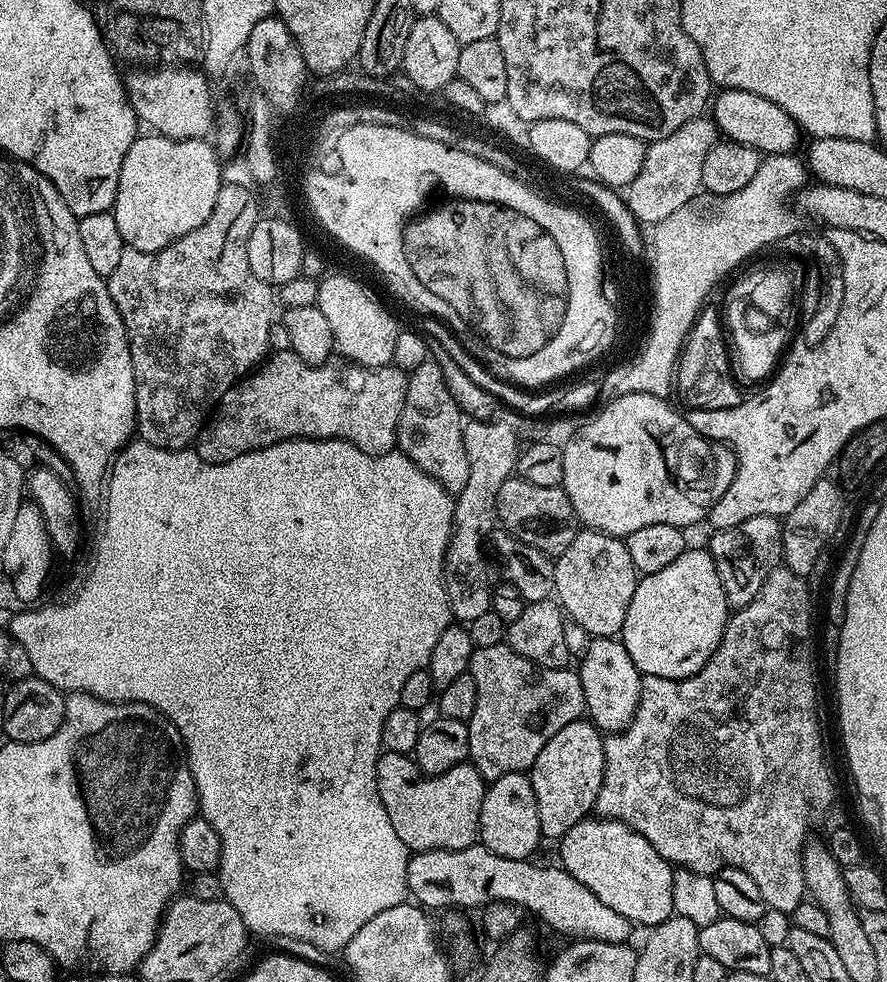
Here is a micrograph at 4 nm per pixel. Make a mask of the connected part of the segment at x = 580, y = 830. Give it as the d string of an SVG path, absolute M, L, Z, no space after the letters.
M589 818L578 822L578 826L574 826L566 835L560 837L558 847L560 847L559 863L567 872L578 878L578 882L582 882L582 886L586 886L590 894L595 894L600 901L606 902L610 910L618 910L618 914L622 914L622 918L631 920L633 925L645 924L645 929L651 930L658 924L665 924L673 916L673 865L669 864L666 858L662 858L662 854L658 854L658 850L654 850L654 846L650 846L650 842L646 842L642 834L638 834L622 821Z

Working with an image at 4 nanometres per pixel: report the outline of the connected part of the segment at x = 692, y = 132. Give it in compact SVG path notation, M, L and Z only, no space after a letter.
M710 118L691 120L686 122L686 126L678 126L674 134L651 141L644 150L642 170L638 170L638 176L626 189L626 203L632 211L632 217L641 225L655 226L685 207L684 192L697 191L702 158L706 158L717 142L718 129Z

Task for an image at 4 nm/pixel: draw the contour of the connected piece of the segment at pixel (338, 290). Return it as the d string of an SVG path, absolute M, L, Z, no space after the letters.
M325 275L318 283L315 306L326 317L335 347L345 361L364 368L386 368L392 364L394 342L402 328L366 285L359 284L352 276Z

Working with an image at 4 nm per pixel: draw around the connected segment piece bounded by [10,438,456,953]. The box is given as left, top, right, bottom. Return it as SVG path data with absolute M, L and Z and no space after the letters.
M133 438L133 439L131 439L131 440L129 440L129 441L128 441L128 443L127 443L127 444L125 444L125 445L124 445L124 447L123 447L123 448L121 448L121 449L120 449L120 451L119 451L119 452L117 452L117 453L116 453L116 459L115 459L115 460L113 460L113 461L112 461L112 463L111 463L111 465L110 465L110 471L109 471L109 473L108 473L108 475L107 475L107 477L106 477L106 489L107 489L107 488L108 488L108 501L106 501L106 502L105 502L105 504L104 504L104 529L102 529L102 530L101 530L101 532L100 532L100 541L98 541L98 542L97 542L97 544L96 544L96 557L94 557L94 558L93 558L93 560L92 560L92 569L90 569L90 570L89 570L89 572L86 572L86 575L85 575L85 576L84 576L84 577L83 577L83 584L82 584L82 586L81 586L81 588L80 588L80 589L79 589L79 590L78 590L78 592L77 592L77 594L76 594L76 597L75 597L75 598L74 598L74 599L73 599L73 600L72 600L72 601L70 601L70 602L68 602L68 603L61 603L61 602L60 602L60 603L57 603L57 604L56 604L56 606L57 606L57 608L56 608L56 609L54 609L54 610L53 610L53 612L51 612L51 610L50 610L50 609L48 609L48 608L32 608L32 607L29 607L29 608L28 608L28 609L27 609L27 610L25 610L25 611L22 611L22 612L18 612L18 613L15 613L15 615L13 615L13 616L12 616L12 617L11 617L11 620L12 620L12 628L10 628L10 634L11 634L11 635L12 635L12 637L14 637L14 638L15 638L15 639L16 639L16 640L17 640L17 641L18 641L18 642L22 642L22 646L26 646L26 654L30 654L30 662L31 662L31 663L32 663L32 671L33 671L33 673L35 673L35 675L37 675L37 676L39 676L39 677L40 677L40 679L42 679L42 680L44 680L44 681L45 681L45 682L46 682L46 683L48 683L48 684L53 684L53 686L54 686L54 687L55 687L55 688L58 688L58 689L60 689L60 691L61 691L61 692L63 692L63 693L65 693L65 694L71 694L71 693L74 693L74 692L85 692L85 693L86 693L86 694L90 694L90 695L91 695L91 696L97 696L97 698L98 698L98 699L99 699L99 700L109 700L109 701L110 701L110 702L114 702L114 703L115 703L115 704L149 704L149 705L150 705L150 707L151 707L151 708L156 708L156 709L157 709L157 710L158 710L158 711L160 711L160 712L161 712L161 713L162 713L162 714L163 714L163 715L164 715L164 716L165 716L165 717L166 717L166 718L170 718L170 722L171 722L171 723L172 723L172 725L173 725L173 726L175 726L175 728L176 728L176 729L177 729L177 730L178 730L178 731L180 731L180 733L181 733L181 734L182 734L182 738L183 738L183 739L184 739L184 750L185 750L185 753L186 753L186 755L187 755L187 757L188 757L188 765L189 765L189 766L190 766L190 774L191 774L191 775L192 775L192 777L193 777L193 778L194 778L194 782L195 782L195 783L196 783L196 798L197 798L197 801L198 801L198 812L199 812L199 815L200 815L200 816L201 816L201 817L202 817L202 818L203 818L203 820L205 820L205 821L206 821L206 822L210 822L210 826L214 826L214 830L215 830L215 831L216 831L216 832L217 832L217 834L219 834L219 835L220 835L220 841L221 841L221 842L222 842L222 858L221 858L221 859L220 859L220 867L219 867L219 869L218 869L218 871L219 871L219 873L220 873L220 881L221 881L221 882L222 882L222 886L223 886L223 887L224 887L224 895L225 895L225 897L226 897L226 899L227 899L227 901L228 901L228 903L230 903L230 904L232 904L232 905L233 905L233 906L234 906L234 910L238 910L238 914L239 914L239 915L240 915L240 917L241 917L241 918L242 918L242 922L243 922L243 923L244 923L244 925L245 925L245 926L246 926L246 927L247 927L247 928L248 928L248 931L249 931L249 933L252 933L252 934L255 934L255 935L256 935L256 932L257 932L257 934L258 934L258 935L260 935L260 936L285 936L285 938L286 938L286 939L288 939L288 940L301 940L301 942L302 942L302 943L304 943L304 944L313 944L313 946L314 946L314 947L316 947L316 948L321 948L321 950L322 950L322 951L324 951L324 952L336 952L336 953L339 953L339 952L340 952L340 951L341 951L341 950L342 950L342 949L343 949L343 948L345 948L345 947L346 947L346 945L347 945L347 944L348 944L348 943L349 943L349 942L350 942L350 938L354 938L354 934L358 934L358 930L362 930L362 926L366 926L366 922L370 922L370 918L374 918L374 914L382 914L382 910L390 910L390 906L398 906L398 905L399 905L399 904L402 904L402 903L405 903L405 901L407 901L407 900L408 900L408 899L409 899L409 896L410 896L410 893L409 893L409 891L408 891L408 883L407 883L407 882L406 882L406 870L407 870L407 869L408 869L408 857L409 857L409 855L410 855L410 850L409 850L409 849L408 849L408 847L407 847L407 846L405 846L405 844L404 844L404 843L403 843L403 842L402 842L402 838L398 838L398 834L394 834L394 826L393 826L393 824L391 824L391 823L390 823L390 817L388 817L388 815L387 815L387 814L386 814L386 806L382 806L382 798L378 798L378 778L377 778L377 777L376 777L376 767L377 767L377 766L378 766L378 758L379 758L379 757L380 757L380 753L381 753L381 751L382 751L382 725L384 725L384 723L385 723L385 722L386 722L386 717L388 717L388 716L389 716L389 714L390 714L390 710L394 710L394 709L395 709L395 708L399 708L399 707L400 707L400 699L401 699L401 698L402 698L402 682L406 682L406 681L408 681L408 679L410 679L410 674L414 674L414 673L415 673L415 672L422 672L422 671L425 671L425 669L427 669L427 667L428 667L428 663L429 663L429 662L430 662L430 654L431 654L431 652L433 652L433 650L434 650L434 646L435 646L435 645L436 645L436 644L437 644L437 643L438 643L438 637L439 637L439 636L441 636L441 635L442 635L442 630L446 630L446 629L447 629L447 628L448 628L448 626L449 626L449 624L451 624L451 623L453 623L453 620L454 620L454 617L453 617L453 615L452 615L452 607L451 607L451 606L450 606L450 602L449 602L449 601L448 601L448 595L447 595L447 594L446 594L446 586L445 586L445 585L444 585L444 555L445 555L445 554L446 554L446 550L447 550L447 549L448 549L448 543L449 543L449 542L450 542L450 538L451 538L451 537L452 537L452 525L453 525L453 524L455 524L455 522L456 522L456 502L455 502L455 499L454 499L454 496L453 496L453 493L450 493L450 492L447 492L447 490L446 490L446 489L445 489L445 488L444 488L444 487L442 487L442 485L440 485L440 483L438 483L438 481L437 481L437 480L436 480L436 479L434 479L434 478L433 478L433 476L431 476L431 475L430 475L430 474L426 474L426 473L425 473L425 472L423 472L423 471L422 471L422 469L420 469L420 467L419 467L419 466L418 466L418 465L416 465L416 464L415 464L415 463L414 463L414 462L410 462L410 458L406 458L406 457L405 457L405 456L404 456L404 454L403 454L403 452L401 452L401 451L399 451L399 450L393 450L393 451L390 451L390 452L387 452L387 453L386 453L386 454L382 454L382 455L381 455L381 456L371 456L371 455L370 455L370 454L366 454L366 453L365 453L365 452L363 452L363 451L362 451L362 450L358 450L358 446L354 446L354 445L353 445L353 444L351 444L351 443L350 443L350 442L346 442L346 441L345 441L345 440L283 440L283 441L282 441L282 442L278 442L278 443L277 443L277 444L275 444L275 445L274 445L274 446L266 446L266 447L265 447L265 448L263 448L263 449L262 449L262 450L254 450L254 451L253 451L253 452L251 452L251 453L250 453L250 454L242 454L242 456L243 456L243 458L244 458L244 460L238 460L238 459L237 459L237 458L236 458L236 464L232 464L232 463L230 463L230 462L222 462L222 465L224 465L224 468L217 468L217 467L216 467L216 465L215 465L215 464L211 464L211 463L210 463L210 462L206 462L206 461L205 461L205 460L203 460L203 458L201 458L201 457L200 457L200 458L199 458L199 459L198 459L198 460L196 460L196 458L197 458L197 457L198 457L198 456L199 456L199 455L198 455L198 453L197 453L197 452L195 452L195 453L194 453L194 455L192 455L192 456L168 456L168 453L170 453L170 450L169 450L169 449L168 449L168 448L159 448L159 447L158 447L158 446L150 446L150 442L146 442L146 441L145 441L145 440L141 440L141 439L139 439L139 438Z

